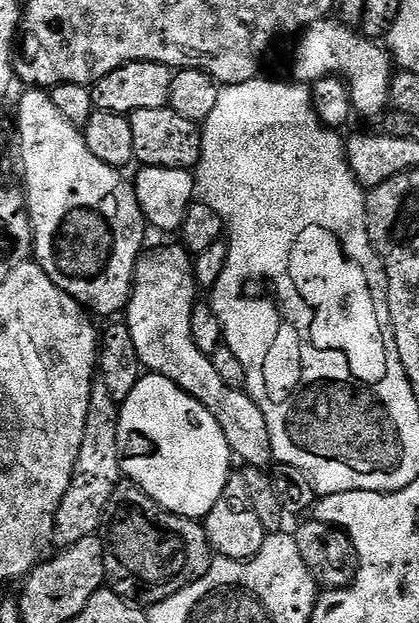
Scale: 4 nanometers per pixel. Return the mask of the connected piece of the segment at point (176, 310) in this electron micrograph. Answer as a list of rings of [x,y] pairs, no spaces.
[[[174,243],[163,244],[152,252],[144,251],[135,263],[135,282],[131,285],[131,299],[127,301],[125,309],[125,323],[129,334],[133,334],[133,346],[137,346],[139,361],[143,363],[144,369],[156,376],[169,378],[182,392],[189,393],[194,400],[207,407],[209,414],[217,418],[217,426],[221,426],[221,434],[225,434],[232,453],[238,459],[240,456],[244,465],[263,468],[273,460],[265,414],[261,414],[261,406],[257,406],[257,402],[244,389],[225,386],[225,381],[217,375],[217,370],[213,370],[210,356],[197,350],[197,342],[193,342],[193,330],[189,330],[189,318],[193,318],[193,306],[197,302],[193,256],[182,243]]]

